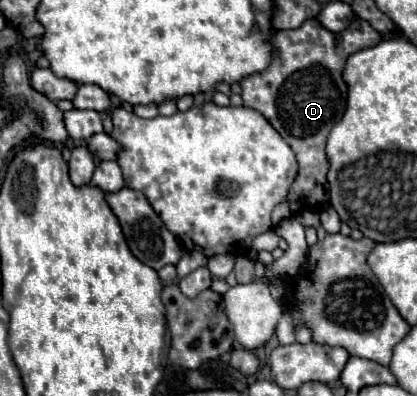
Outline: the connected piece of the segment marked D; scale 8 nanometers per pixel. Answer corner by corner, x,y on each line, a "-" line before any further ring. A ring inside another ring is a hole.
356,18
344,32
334,34
330,30
326,30
318,20
308,20
304,22
304,26
296,28
296,30
280,30
272,36
272,44
278,52
278,56
272,60
272,64
262,72
262,74
252,74
248,78
244,78
242,84
242,100
244,106
254,108
258,112
264,114
264,118
278,130
278,134
290,144
290,148
294,150
298,164
300,164
300,172
288,192
288,200
280,206
274,208
272,212
272,222
274,226
284,220
284,218
294,218
304,210
316,210
322,212
324,208
328,208
330,200
328,200
328,168
330,168
330,160
326,156
326,136
328,132
342,120
344,110
346,110
346,98
348,98
348,86
344,82
344,66
350,54
368,48
368,46
376,46
380,44
384,38
380,32
372,30
372,26
360,18
-
314,62
322,66
322,70
314,70

